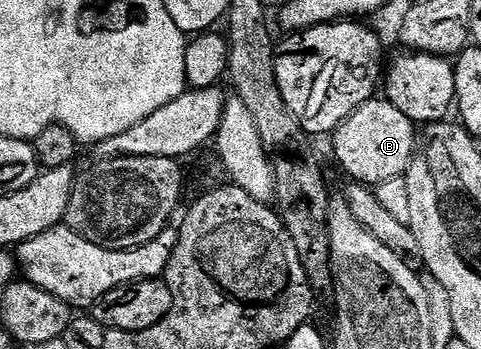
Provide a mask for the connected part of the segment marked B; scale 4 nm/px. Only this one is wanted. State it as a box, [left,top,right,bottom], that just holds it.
[332,98,420,186]

